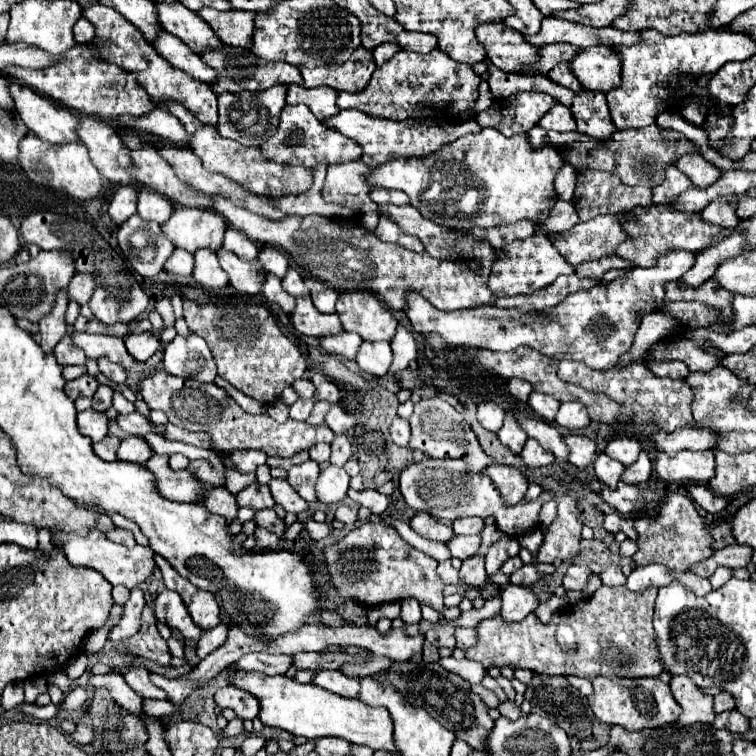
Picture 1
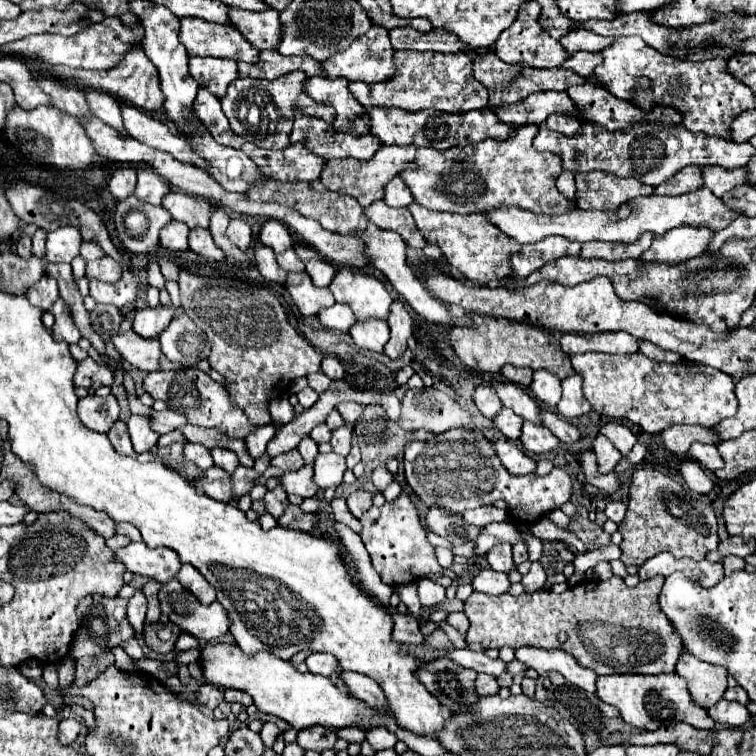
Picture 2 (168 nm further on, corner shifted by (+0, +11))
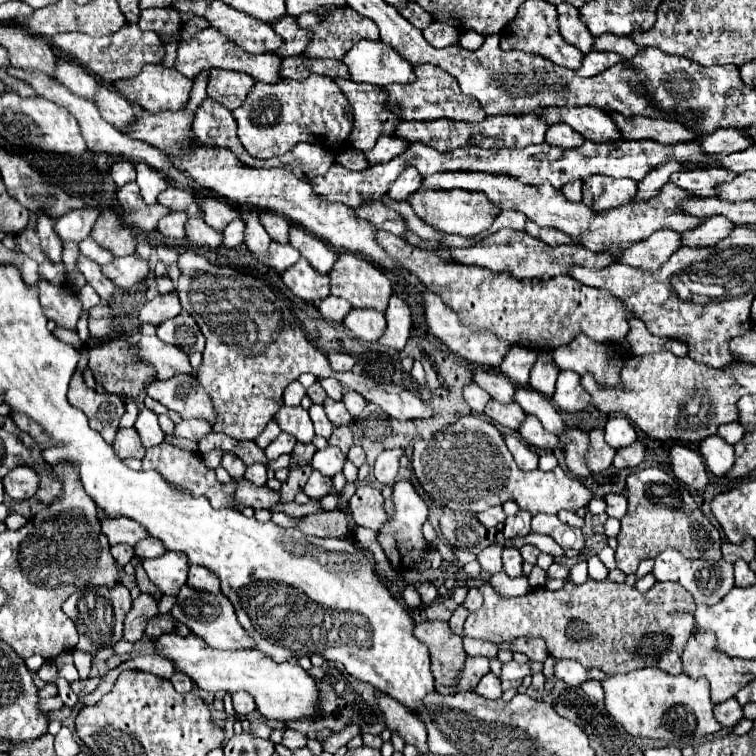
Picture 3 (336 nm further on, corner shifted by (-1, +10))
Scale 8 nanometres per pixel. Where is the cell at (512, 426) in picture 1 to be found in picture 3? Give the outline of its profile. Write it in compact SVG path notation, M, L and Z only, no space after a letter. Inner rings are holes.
M490 400L490 402L488 402L484 414L486 414L488 418L492 418L494 422L502 424L504 428L510 428L510 430L518 430L520 424L522 424L524 418L526 418L526 414L522 412L522 408L520 408L516 402L510 404L510 406L502 406L502 404L496 402L496 400Z

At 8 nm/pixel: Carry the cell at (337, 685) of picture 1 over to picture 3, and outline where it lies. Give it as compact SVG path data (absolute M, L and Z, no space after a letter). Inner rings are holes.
M376 690L376 702L384 714L384 722L386 728L396 732L400 738L404 738L406 744L414 744L418 746L418 750L422 754L428 752L428 744L426 744L426 726L424 722L412 714L406 706L402 706L398 700L390 698L388 694Z

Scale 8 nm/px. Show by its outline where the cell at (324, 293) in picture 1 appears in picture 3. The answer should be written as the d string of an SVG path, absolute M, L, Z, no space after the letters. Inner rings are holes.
M300 226L290 228L290 244L296 250L300 250L300 254L320 274L328 274L332 270L336 258L338 258L338 254L326 242L322 242L320 238L314 238L306 230L302 230Z

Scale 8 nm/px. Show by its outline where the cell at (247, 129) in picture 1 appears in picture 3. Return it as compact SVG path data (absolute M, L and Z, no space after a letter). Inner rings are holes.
M310 76L304 80L280 80L276 84L256 82L246 94L242 106L232 116L238 122L238 138L254 158L282 156L298 142L316 142L326 148L346 142L352 118L346 96L336 88L332 78Z

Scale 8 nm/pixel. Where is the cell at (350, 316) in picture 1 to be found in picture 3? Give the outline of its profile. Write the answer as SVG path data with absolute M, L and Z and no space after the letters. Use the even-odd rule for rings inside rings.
M346 252L338 256L334 270L330 270L328 276L334 296L346 298L354 308L386 312L392 296L392 284L376 264Z

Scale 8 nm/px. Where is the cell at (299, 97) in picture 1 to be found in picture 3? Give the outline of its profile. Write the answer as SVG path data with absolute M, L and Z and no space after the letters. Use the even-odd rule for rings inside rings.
M336 78L338 88L352 106L352 132L350 144L356 150L370 150L378 136L390 136L394 132L394 114L386 106L386 92L380 86L354 82L348 78Z

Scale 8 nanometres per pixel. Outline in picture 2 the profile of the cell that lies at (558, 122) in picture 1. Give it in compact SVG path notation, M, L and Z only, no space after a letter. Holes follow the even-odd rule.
M557 113L557 115L551 115L545 125L557 133L563 133L565 137L573 137L573 133L577 133L581 121L577 121L575 117L567 115L567 113Z

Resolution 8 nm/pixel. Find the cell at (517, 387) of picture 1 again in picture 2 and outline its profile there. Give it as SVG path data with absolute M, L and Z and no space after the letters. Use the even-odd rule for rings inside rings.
M505 365L505 367L501 369L501 375L503 375L505 379L509 379L511 383L517 383L517 385L527 387L527 385L531 383L533 371L531 371L529 367L513 367L513 365Z

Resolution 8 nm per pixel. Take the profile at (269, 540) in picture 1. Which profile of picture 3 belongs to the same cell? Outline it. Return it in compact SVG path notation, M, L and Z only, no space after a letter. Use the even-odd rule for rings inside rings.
M302 466L302 470L290 470L290 476L288 480L282 484L282 490L280 490L280 502L292 502L294 496L302 490L302 486L306 484L306 478L310 476L312 468L310 466Z

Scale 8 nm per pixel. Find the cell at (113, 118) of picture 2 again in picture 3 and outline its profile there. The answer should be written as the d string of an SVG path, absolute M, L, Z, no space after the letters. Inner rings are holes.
M58 58L58 82L64 84L76 96L82 96L82 98L92 100L92 102L96 100L96 92L98 92L96 76L88 74L72 60Z

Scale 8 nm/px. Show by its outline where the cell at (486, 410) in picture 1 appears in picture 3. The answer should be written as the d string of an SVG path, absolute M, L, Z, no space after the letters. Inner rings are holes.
M474 382L464 388L464 398L466 398L466 402L470 404L470 408L472 408L476 414L482 414L484 408L486 408L486 404L492 400L490 394L488 394L486 390L482 390L482 388L480 388L478 384L474 384Z

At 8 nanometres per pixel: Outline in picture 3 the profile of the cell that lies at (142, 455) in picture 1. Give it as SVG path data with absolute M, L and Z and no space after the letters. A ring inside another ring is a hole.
M144 408L144 410L138 414L138 420L136 420L134 428L138 430L144 448L158 446L158 444L164 442L164 438L166 438L166 434L162 432L162 428L158 426L156 414L154 414L152 410L148 410L148 408Z

